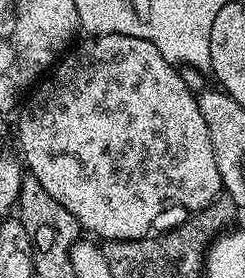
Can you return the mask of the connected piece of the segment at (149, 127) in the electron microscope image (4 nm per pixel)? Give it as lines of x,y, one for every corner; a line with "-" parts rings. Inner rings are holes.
94,34
84,40
86,42
78,41
52,67
48,77
28,95
29,103
27,103
27,98
24,105
20,107
22,110
21,115
17,118
17,142
21,145
19,154
28,173
33,174
35,180
39,180
39,184
43,184
44,190
54,200
59,200
59,204
63,204
63,208
67,208
67,212
71,212
71,216
75,216
78,227
82,231
90,230
94,234
90,235
97,240
114,242
115,240
135,240
146,237
154,229
153,221
168,206
182,206
185,212
196,212
207,208
207,204
214,202
223,190
219,165
215,164
215,152
211,148
211,132
207,128
207,120
203,120
203,112
199,112
197,95
190,92
187,84
183,84
181,70
174,63
167,61
163,52
159,52
159,48
155,48
155,44
151,44
147,40
139,40
135,36

